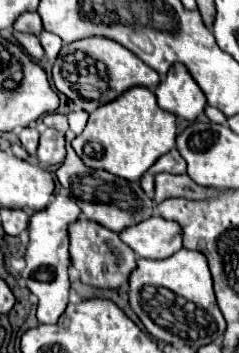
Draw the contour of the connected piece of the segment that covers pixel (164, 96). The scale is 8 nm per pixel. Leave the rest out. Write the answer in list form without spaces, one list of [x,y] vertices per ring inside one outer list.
[[[173,64],[169,68],[167,76],[157,84],[155,96],[157,104],[163,110],[173,112],[175,116],[185,120],[195,120],[207,104],[205,94],[197,86],[185,64]]]

